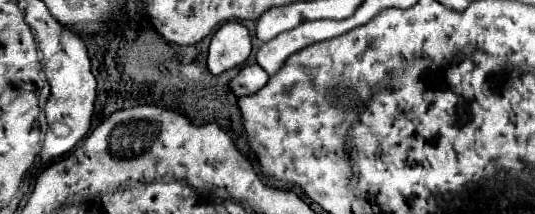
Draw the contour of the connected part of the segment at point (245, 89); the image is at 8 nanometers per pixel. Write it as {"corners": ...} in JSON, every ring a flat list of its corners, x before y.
{"corners":[[251,64,251,66,243,66,243,70,231,80,231,90,237,98,241,96,249,96,253,92,257,92,259,88,263,88,269,80,269,74,259,66,259,64]]}

